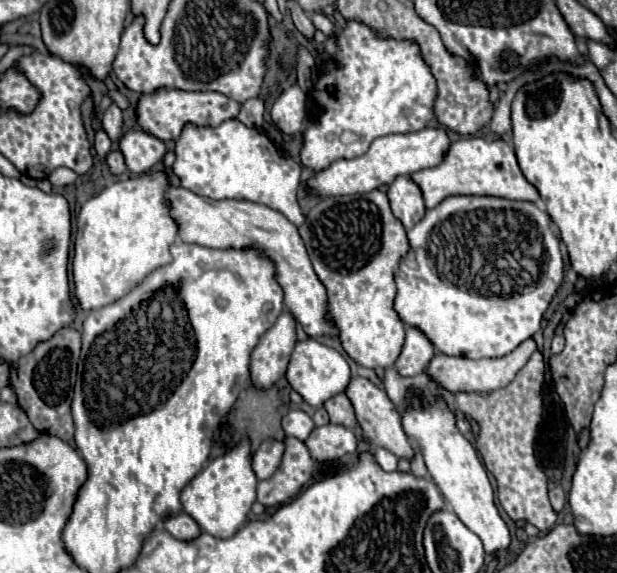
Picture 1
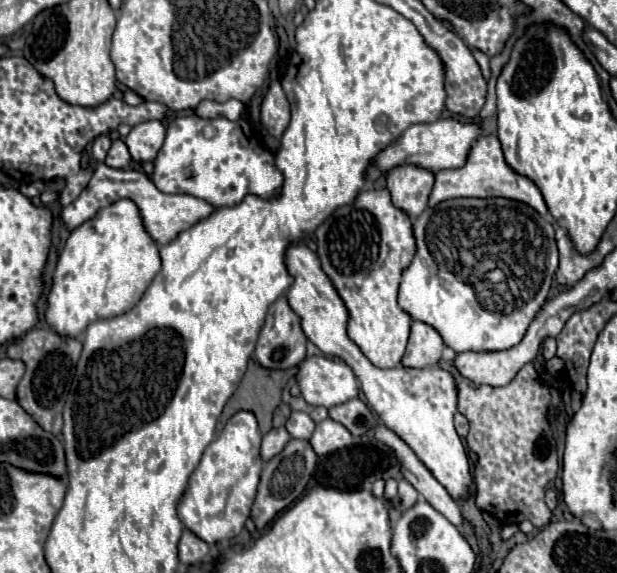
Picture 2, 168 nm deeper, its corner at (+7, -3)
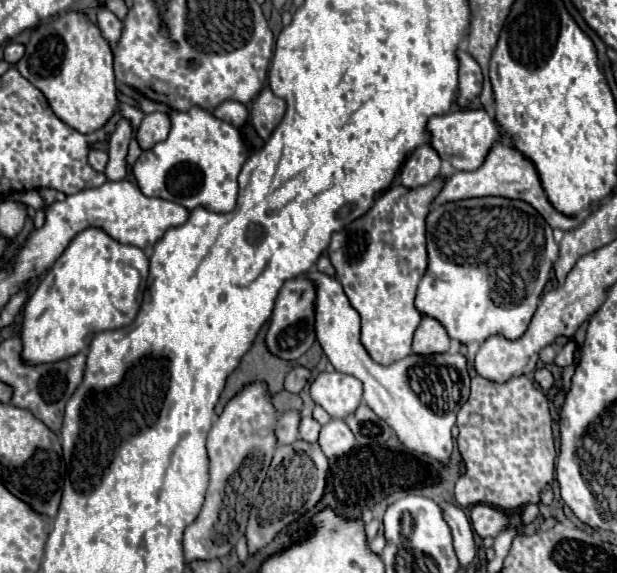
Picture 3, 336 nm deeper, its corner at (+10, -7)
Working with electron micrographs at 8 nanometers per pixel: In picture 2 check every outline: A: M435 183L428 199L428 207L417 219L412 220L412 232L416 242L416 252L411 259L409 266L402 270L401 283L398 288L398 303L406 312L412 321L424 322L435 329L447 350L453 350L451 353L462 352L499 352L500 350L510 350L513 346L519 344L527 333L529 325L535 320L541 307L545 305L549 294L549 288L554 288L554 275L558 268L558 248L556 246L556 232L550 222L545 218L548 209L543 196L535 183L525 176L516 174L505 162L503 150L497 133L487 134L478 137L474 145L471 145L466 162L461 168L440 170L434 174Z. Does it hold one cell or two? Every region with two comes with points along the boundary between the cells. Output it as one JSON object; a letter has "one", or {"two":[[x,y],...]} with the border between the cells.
{"A":{"two":[[428,207],[434,206],[445,199],[455,197],[506,197],[527,203],[544,219]]}}

